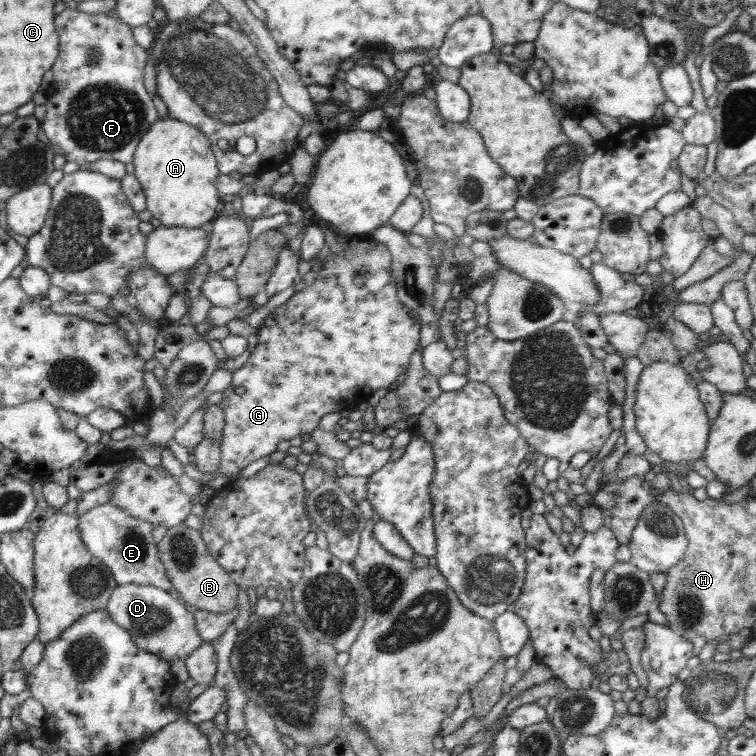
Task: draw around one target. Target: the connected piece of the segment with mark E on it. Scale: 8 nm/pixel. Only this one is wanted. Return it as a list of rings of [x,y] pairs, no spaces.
[[[109,502],[80,514],[78,522],[82,541],[88,551],[110,568],[118,585],[139,584],[165,591],[172,590],[172,581],[158,557],[157,544],[153,541],[153,529],[149,522],[131,518],[124,513],[124,510]]]

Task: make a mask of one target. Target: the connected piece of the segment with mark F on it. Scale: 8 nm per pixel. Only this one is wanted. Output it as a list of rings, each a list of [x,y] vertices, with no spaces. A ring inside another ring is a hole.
[[[77,8],[64,10],[55,16],[58,39],[61,41],[60,55],[52,66],[54,80],[52,96],[44,104],[46,116],[41,121],[41,128],[48,138],[51,149],[68,162],[79,165],[95,160],[118,160],[133,162],[133,152],[140,139],[150,126],[159,120],[152,96],[143,83],[144,68],[150,56],[149,50],[141,48],[133,36],[133,30],[118,15],[117,8],[100,14],[86,14]]]

